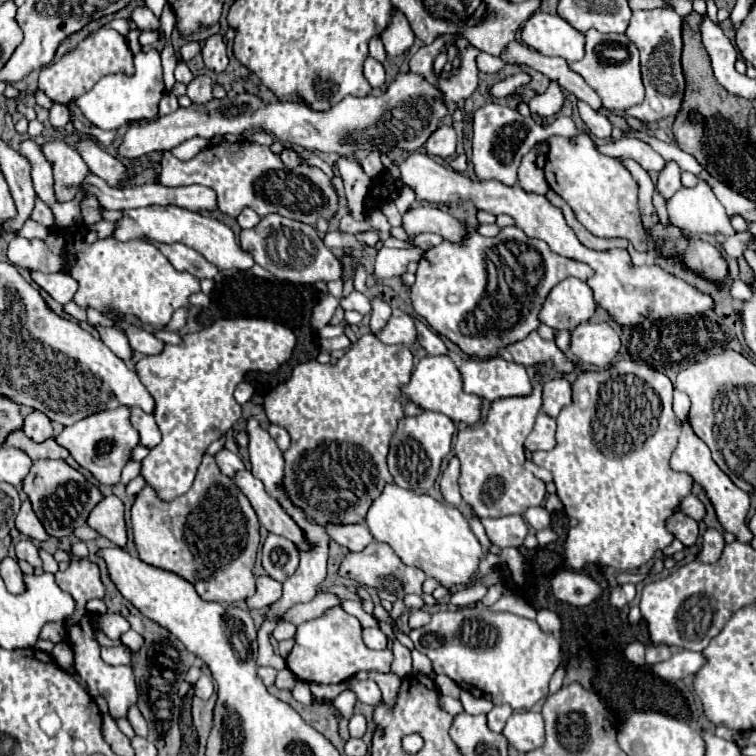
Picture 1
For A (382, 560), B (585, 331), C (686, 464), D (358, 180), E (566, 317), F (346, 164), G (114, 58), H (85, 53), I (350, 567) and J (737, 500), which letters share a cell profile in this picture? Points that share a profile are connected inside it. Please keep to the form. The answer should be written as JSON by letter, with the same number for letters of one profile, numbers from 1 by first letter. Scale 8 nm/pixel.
{"A":1,"B":2,"C":3,"D":4,"E":5,"F":4,"G":6,"H":6,"I":1,"J":3}

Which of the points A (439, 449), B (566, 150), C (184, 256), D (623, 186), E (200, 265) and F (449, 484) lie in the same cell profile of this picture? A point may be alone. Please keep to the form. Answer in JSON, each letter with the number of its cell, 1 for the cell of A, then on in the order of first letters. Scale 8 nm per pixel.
{"A":1,"B":2,"C":3,"D":2,"E":3,"F":4}

